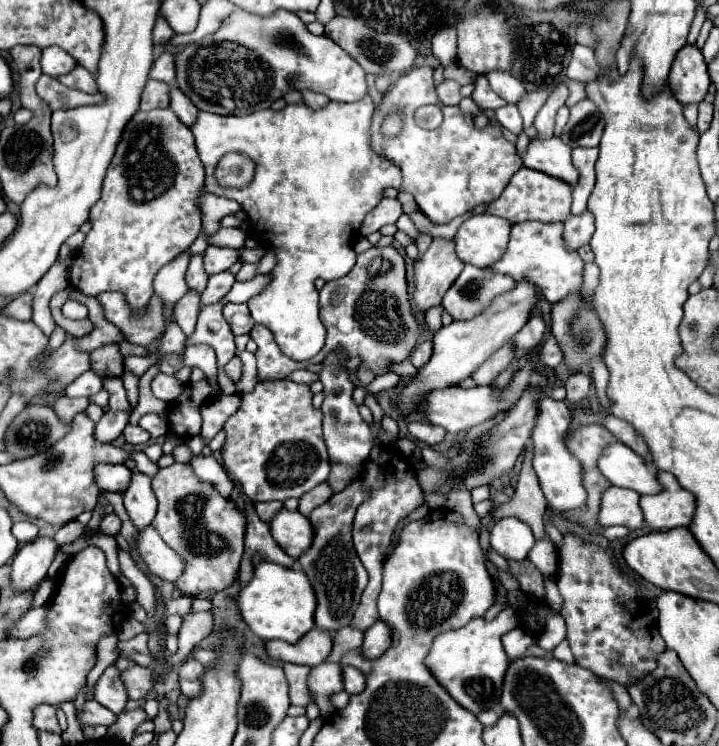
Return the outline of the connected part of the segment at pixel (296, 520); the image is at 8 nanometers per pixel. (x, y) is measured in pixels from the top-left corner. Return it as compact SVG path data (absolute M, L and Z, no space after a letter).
M281 508L275 514L275 518L269 522L269 528L277 544L287 554L291 554L291 558L299 558L311 546L311 540L313 540L311 522L299 512Z

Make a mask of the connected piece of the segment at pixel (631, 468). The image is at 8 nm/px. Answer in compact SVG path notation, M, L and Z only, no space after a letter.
M611 442L609 448L603 448L597 468L613 486L631 488L639 494L661 492L655 470L649 468L629 446L621 442Z

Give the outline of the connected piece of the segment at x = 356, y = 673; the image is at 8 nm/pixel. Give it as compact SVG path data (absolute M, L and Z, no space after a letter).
M343 666L343 684L345 692L359 694L365 690L365 674L353 666Z

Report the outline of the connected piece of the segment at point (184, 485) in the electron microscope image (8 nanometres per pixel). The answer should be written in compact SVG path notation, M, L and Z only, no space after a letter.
M175 462L173 466L159 470L157 478L153 478L153 488L159 500L153 526L163 542L187 562L183 576L175 582L177 590L199 596L207 590L219 592L231 586L239 574L239 562L245 550L245 512L237 510L233 500L219 496L215 486L195 478L189 464Z

